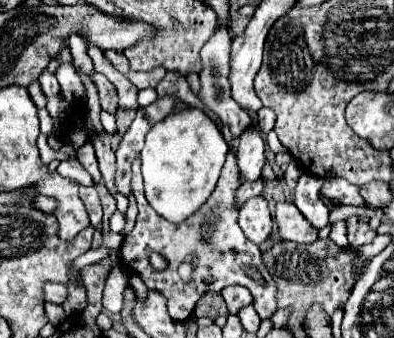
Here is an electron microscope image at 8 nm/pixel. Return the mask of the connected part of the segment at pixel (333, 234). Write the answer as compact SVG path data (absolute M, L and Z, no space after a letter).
M338 220L332 224L330 228L330 238L338 244L338 246L348 246L348 236L346 236L346 220Z

